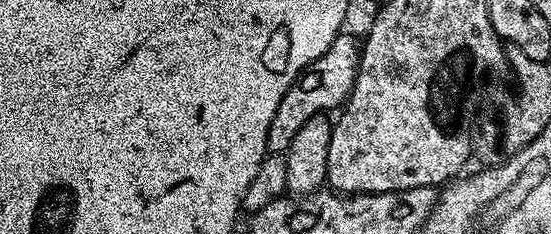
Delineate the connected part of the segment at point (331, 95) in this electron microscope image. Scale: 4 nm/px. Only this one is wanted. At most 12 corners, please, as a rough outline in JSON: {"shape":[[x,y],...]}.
{"shape":[[339,33],[284,93],[266,150],[284,153],[350,98],[362,47]]}

